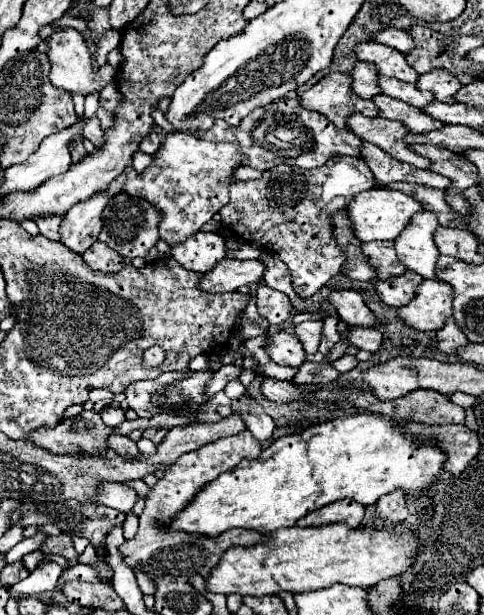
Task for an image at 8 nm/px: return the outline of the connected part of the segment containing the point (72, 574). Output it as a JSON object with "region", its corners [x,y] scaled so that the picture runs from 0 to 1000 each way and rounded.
{"region":[[[155,917],[147,924],[134,924],[130,933],[122,937],[114,963],[130,963],[130,950],[147,943],[176,943],[176,946],[213,946],[205,943],[205,933],[196,933],[196,924],[184,917]]]}

